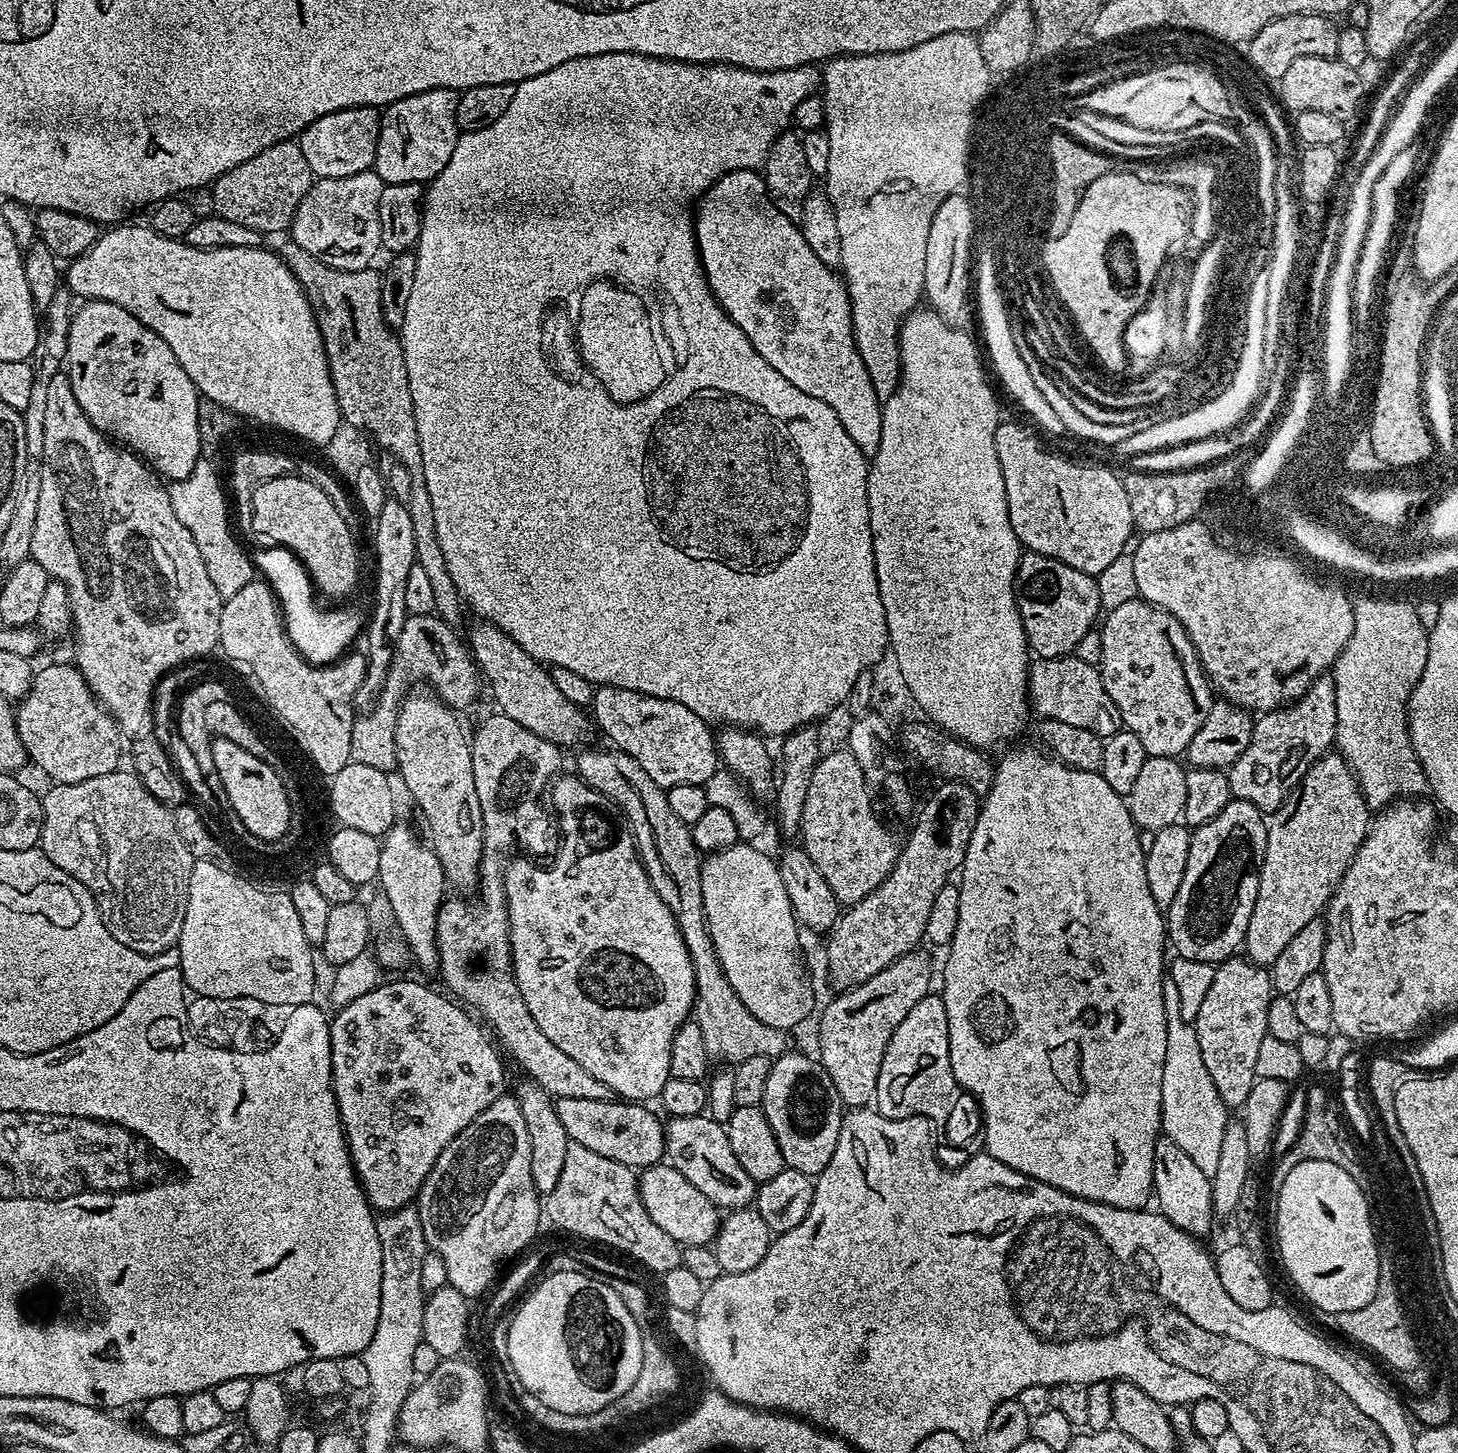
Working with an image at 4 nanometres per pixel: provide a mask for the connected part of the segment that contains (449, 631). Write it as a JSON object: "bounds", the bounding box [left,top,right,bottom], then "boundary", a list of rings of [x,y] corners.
{"bounds":[350,615,482,773],"boundary":[[[409,615],[402,626],[400,637],[396,639],[396,646],[392,653],[392,665],[388,667],[388,673],[384,679],[384,685],[380,688],[380,694],[374,703],[367,709],[365,716],[357,715],[352,721],[352,733],[350,734],[350,754],[355,763],[362,766],[374,766],[374,770],[382,770],[391,773],[396,768],[396,719],[400,713],[400,705],[409,695],[411,686],[415,680],[425,680],[431,691],[437,697],[449,698],[448,696],[476,696],[482,688],[482,676],[478,671],[478,665],[472,659],[472,653],[465,641],[458,637],[457,629],[451,628],[438,615],[426,616]]]}

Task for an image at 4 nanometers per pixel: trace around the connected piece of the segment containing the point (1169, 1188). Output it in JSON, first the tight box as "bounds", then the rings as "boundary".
{"bounds":[1152,1138,1212,1238],"boundary":[[[1167,1138],[1157,1140],[1154,1146],[1154,1170],[1152,1171],[1152,1192],[1154,1200],[1160,1203],[1159,1211],[1168,1219],[1173,1229],[1189,1232],[1197,1238],[1212,1228],[1212,1180],[1198,1170],[1190,1154],[1178,1146],[1178,1142]]]}

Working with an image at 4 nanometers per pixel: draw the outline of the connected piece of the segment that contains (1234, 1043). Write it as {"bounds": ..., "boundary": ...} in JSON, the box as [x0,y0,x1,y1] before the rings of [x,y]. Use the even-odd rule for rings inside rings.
{"bounds":[1194,954,1274,1110],"boundary":[[[1240,954],[1215,965],[1214,982],[1210,982],[1202,1007],[1194,1021],[1198,1034],[1198,1046],[1202,1050],[1202,1062],[1210,1070],[1210,1078],[1229,1110],[1243,1109],[1250,1098],[1250,1086],[1257,1079],[1254,1061],[1262,1038],[1268,1035],[1266,1010],[1274,995],[1272,977],[1267,967],[1258,965]]]}

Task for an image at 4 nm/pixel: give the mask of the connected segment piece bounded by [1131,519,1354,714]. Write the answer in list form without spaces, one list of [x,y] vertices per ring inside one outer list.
[[[1199,519],[1188,520],[1184,524],[1174,526],[1170,530],[1158,530],[1141,535],[1140,545],[1131,553],[1134,558],[1134,575],[1138,582],[1140,596],[1147,600],[1149,604],[1155,604],[1157,608],[1165,608],[1167,612],[1174,614],[1178,622],[1186,630],[1186,634],[1192,639],[1192,644],[1196,647],[1196,652],[1200,656],[1200,665],[1208,673],[1209,681],[1213,689],[1220,688],[1223,695],[1232,704],[1238,704],[1242,708],[1247,708],[1253,714],[1263,714],[1273,712],[1276,708],[1283,708],[1284,705],[1299,700],[1302,694],[1319,678],[1325,675],[1335,665],[1336,660],[1342,653],[1346,642],[1350,642],[1350,634],[1354,630],[1354,607],[1353,601],[1348,601],[1348,596],[1340,588],[1335,588],[1332,584],[1319,584],[1312,576],[1304,573],[1304,568],[1300,564],[1295,564],[1288,556],[1248,556],[1241,562],[1232,552],[1227,552],[1224,548],[1219,548],[1212,541],[1212,536],[1208,533],[1208,528],[1200,524]]]

